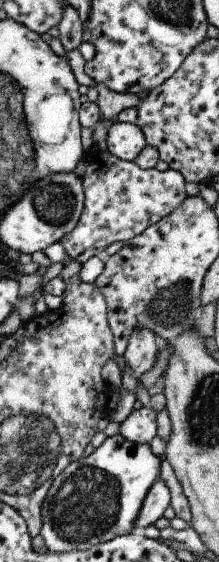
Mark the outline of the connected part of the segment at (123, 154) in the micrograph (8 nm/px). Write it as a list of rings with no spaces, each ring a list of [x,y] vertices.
[[[115,120],[106,130],[103,145],[118,159],[133,161],[146,142],[137,125]]]

